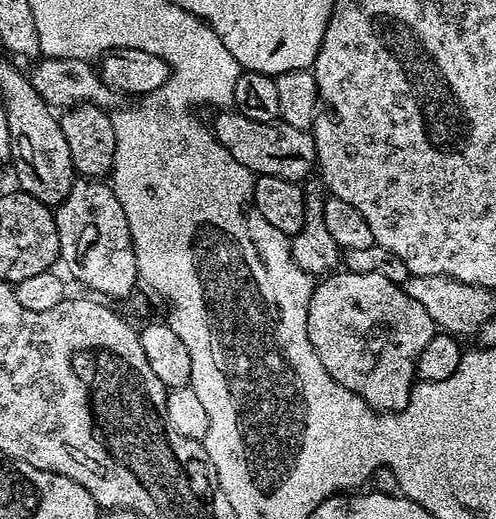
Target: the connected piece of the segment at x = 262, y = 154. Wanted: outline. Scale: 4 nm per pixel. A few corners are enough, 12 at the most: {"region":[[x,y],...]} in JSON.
{"region":[[221,110],[217,141],[247,170],[305,182],[312,131]]}

